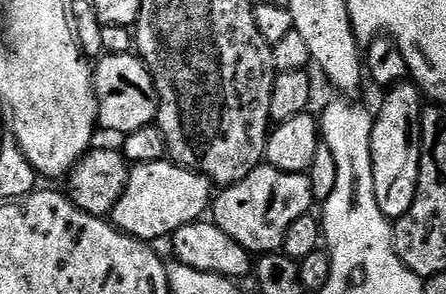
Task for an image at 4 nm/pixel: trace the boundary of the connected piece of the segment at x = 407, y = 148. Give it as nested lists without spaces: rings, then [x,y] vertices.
[[[406,81],[390,87],[384,92],[385,100],[381,103],[377,115],[372,120],[369,128],[369,152],[373,162],[373,176],[375,177],[375,201],[379,201],[379,209],[390,221],[403,218],[411,209],[417,192],[419,181],[419,165],[421,164],[421,91],[413,84]]]

